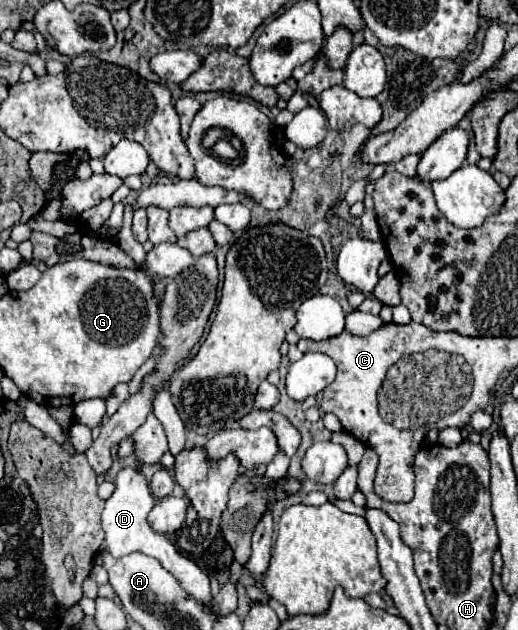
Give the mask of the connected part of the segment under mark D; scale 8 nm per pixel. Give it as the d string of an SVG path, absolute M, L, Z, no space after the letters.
M130 466L130 468L124 468L118 472L116 476L116 490L114 494L106 500L106 508L102 512L102 528L106 532L106 540L104 540L104 548L114 556L114 558L120 558L120 556L126 556L126 554L132 554L132 552L142 552L146 556L152 556L156 558L168 572L172 572L176 576L176 580L182 584L182 588L192 596L196 598L196 602L206 610L206 612L212 612L212 592L210 592L210 580L208 576L200 570L200 566L196 562L192 562L186 554L182 554L170 540L166 540L164 534L156 534L146 516L148 512L152 510L154 506L154 496L150 492L150 486L146 482L146 478L138 472L136 466Z

